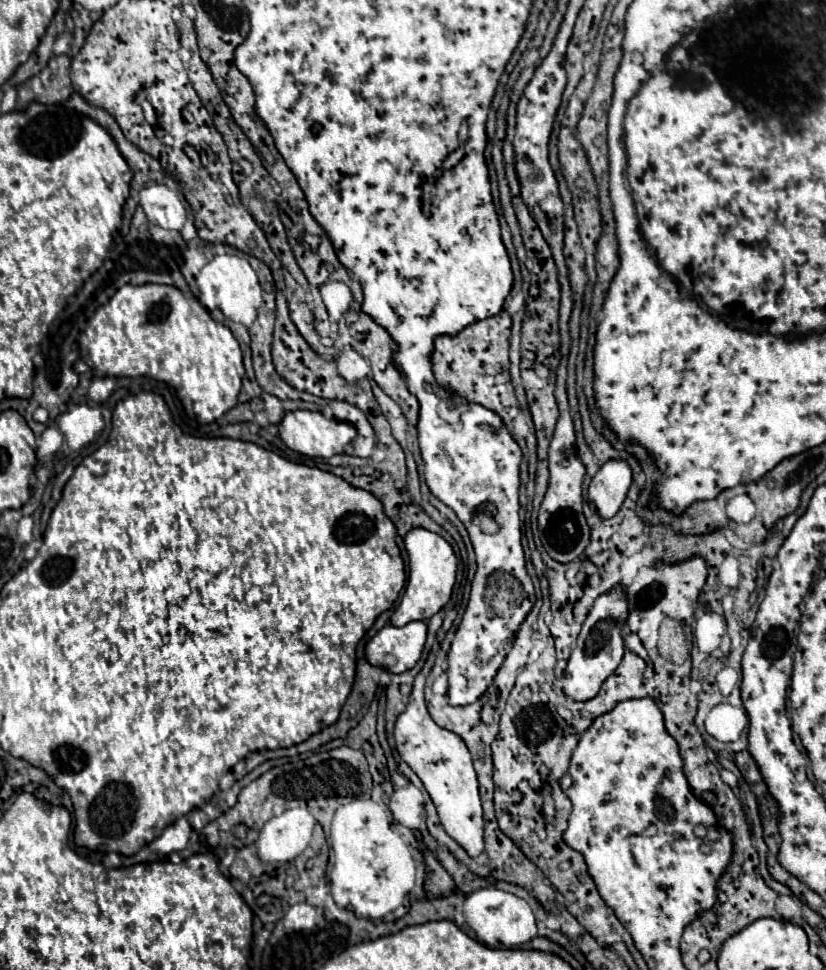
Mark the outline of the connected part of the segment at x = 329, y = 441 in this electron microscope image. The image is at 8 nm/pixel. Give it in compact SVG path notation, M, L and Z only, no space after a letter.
M294 410L286 412L282 422L278 424L278 434L282 442L304 456L310 458L330 458L334 454L342 454L344 446L350 444L356 438L356 428L352 424L340 422L340 420L326 420L320 412L310 412L310 410Z

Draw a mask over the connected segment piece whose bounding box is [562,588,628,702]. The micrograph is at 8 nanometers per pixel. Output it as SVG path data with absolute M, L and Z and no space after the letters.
M614 588L614 590L598 596L598 600L594 602L594 608L590 610L590 614L582 626L576 648L572 650L568 666L564 670L562 690L568 698L572 698L576 702L586 702L586 700L594 698L598 694L602 682L618 668L618 664L624 656L624 640L620 636L620 628L624 626L626 618L628 618L628 604L626 604L626 596L622 594L620 588Z

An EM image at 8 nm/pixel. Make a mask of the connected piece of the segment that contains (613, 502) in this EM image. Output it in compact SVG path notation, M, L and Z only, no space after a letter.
M610 460L592 478L588 486L588 502L602 518L612 518L620 510L630 484L630 466L622 460Z

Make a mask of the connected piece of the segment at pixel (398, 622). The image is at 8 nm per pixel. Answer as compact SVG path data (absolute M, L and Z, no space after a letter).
M412 528L404 536L404 546L408 552L408 582L400 604L396 606L390 622L394 626L404 626L414 620L428 620L450 600L452 586L456 582L456 556L452 546L438 534L426 528Z

